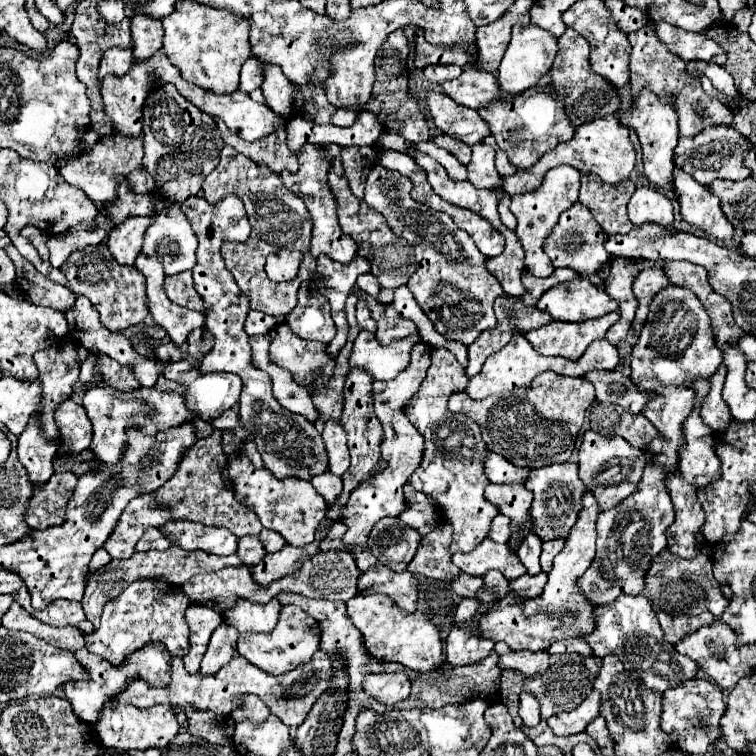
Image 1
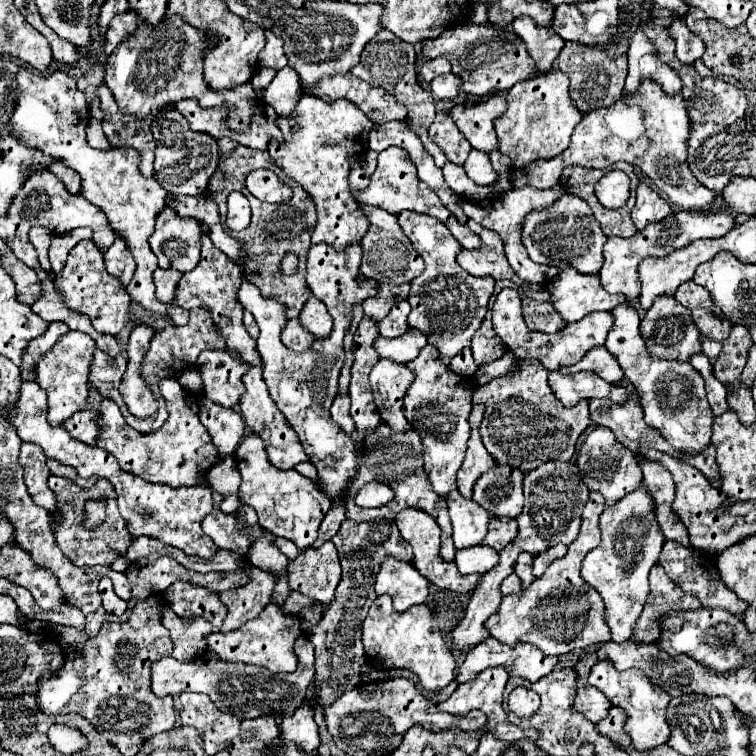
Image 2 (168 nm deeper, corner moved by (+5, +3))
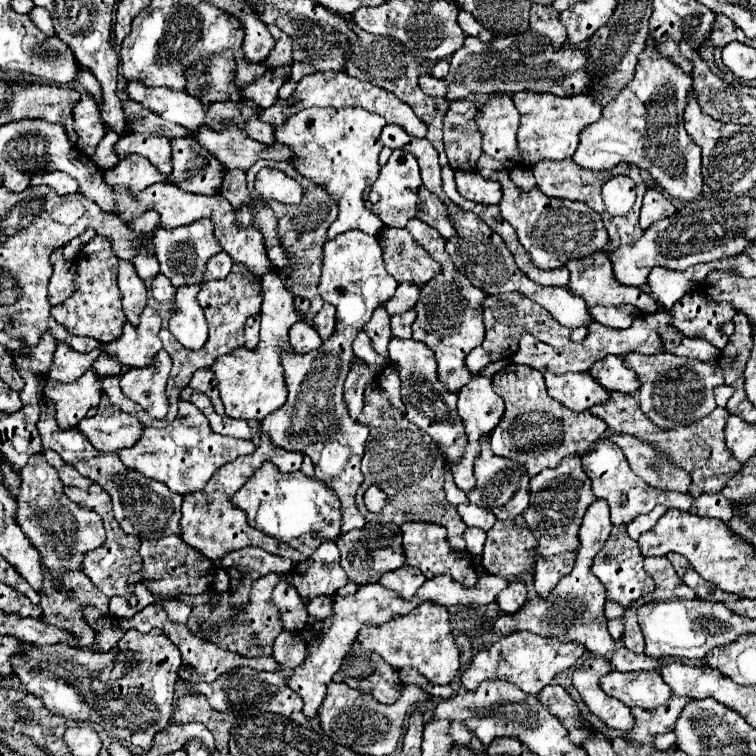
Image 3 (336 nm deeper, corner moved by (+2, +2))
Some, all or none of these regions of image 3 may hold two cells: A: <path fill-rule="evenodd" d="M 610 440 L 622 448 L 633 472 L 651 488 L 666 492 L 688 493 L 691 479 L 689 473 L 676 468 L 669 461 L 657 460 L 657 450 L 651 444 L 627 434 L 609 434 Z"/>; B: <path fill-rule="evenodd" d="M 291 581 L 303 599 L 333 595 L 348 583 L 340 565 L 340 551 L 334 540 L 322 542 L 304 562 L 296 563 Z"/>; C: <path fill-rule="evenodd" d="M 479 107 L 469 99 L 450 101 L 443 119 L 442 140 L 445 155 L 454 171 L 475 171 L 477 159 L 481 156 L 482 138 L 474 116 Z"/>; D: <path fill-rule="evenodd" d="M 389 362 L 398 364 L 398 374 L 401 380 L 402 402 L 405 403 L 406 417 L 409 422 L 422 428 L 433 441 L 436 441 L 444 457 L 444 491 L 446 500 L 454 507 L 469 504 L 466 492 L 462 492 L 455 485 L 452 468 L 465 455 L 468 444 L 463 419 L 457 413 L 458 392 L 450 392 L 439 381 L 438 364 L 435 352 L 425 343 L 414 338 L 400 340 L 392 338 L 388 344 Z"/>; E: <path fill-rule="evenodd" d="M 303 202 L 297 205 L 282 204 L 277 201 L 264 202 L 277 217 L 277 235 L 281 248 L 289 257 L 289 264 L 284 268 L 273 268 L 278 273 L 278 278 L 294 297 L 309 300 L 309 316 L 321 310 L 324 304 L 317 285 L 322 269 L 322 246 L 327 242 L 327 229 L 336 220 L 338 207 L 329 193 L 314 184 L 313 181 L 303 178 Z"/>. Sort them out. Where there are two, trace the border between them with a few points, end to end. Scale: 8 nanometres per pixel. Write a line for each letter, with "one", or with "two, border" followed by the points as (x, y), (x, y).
A: one
B: one
C: one
D: one
E: one

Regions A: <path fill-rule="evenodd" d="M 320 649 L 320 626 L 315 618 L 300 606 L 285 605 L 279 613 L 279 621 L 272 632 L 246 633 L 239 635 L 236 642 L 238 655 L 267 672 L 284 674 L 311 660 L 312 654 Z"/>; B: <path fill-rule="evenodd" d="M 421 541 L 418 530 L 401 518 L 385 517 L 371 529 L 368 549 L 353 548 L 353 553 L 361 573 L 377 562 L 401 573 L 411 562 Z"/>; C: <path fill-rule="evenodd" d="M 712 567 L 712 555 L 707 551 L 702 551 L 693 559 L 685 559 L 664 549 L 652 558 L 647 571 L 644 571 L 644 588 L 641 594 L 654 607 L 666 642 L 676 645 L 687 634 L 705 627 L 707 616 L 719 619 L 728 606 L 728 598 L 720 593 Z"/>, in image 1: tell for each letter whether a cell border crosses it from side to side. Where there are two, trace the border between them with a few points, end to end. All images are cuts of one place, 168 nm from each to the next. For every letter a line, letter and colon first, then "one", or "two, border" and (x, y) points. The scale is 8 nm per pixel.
A: one
B: one
C: two, border (654, 609), (658, 608), (670, 615), (696, 615), (706, 611), (714, 615)

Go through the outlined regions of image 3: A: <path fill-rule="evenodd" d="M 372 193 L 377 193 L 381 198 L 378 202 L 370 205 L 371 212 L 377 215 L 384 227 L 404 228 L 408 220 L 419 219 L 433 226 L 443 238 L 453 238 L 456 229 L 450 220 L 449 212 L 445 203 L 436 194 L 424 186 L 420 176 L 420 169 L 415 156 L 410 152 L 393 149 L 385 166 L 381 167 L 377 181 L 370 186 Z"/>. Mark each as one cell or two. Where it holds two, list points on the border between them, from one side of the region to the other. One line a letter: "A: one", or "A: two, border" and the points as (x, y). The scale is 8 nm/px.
A: one

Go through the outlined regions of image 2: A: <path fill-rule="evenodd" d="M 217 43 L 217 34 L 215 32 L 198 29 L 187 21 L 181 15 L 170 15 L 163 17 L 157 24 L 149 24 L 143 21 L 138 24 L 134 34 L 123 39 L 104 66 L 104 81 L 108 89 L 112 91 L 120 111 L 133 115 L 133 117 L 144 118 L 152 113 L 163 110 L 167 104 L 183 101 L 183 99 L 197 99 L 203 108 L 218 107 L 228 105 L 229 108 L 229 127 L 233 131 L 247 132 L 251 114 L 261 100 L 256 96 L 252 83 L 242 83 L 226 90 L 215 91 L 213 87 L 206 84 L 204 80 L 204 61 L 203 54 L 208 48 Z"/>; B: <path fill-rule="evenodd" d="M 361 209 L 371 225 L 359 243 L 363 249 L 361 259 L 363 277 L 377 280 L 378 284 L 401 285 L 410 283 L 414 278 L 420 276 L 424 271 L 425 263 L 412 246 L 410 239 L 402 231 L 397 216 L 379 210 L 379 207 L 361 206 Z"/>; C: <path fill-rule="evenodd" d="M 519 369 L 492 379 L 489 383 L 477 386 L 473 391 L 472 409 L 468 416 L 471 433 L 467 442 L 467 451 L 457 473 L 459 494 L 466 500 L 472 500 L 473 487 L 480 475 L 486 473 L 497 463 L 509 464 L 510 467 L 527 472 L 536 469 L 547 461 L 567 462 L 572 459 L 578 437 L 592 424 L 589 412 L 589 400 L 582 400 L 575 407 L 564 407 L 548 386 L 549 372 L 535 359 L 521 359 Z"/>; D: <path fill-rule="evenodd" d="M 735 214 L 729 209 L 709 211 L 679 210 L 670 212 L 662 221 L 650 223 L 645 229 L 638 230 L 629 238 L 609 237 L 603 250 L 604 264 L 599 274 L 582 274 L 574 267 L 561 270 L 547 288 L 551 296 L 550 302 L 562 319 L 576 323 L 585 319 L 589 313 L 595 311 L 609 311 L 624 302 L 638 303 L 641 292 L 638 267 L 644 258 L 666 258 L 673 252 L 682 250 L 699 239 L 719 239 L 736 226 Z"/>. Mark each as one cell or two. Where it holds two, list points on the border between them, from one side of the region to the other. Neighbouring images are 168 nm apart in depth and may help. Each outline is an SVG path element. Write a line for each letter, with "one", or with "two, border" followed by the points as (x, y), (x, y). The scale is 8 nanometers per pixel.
A: one
B: one
C: two, border (473, 404), (481, 403), (485, 407), (479, 433), (481, 443), (495, 463)
D: two, border (599, 274), (601, 285), (606, 290), (612, 293), (623, 294), (627, 301)

